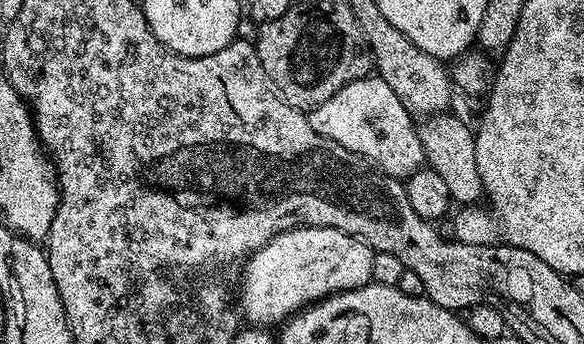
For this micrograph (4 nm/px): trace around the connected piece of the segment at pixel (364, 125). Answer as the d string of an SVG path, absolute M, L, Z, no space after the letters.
M378 75L346 83L342 91L330 95L326 103L308 113L308 122L318 135L346 147L346 151L365 157L388 177L407 179L425 168L417 122L402 99L398 99L398 95L394 95L394 91L390 91L390 86Z

